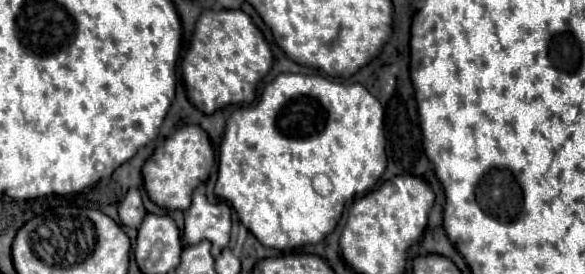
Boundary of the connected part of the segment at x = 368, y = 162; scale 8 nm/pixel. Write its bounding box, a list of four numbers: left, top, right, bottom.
[214,73,386,251]

